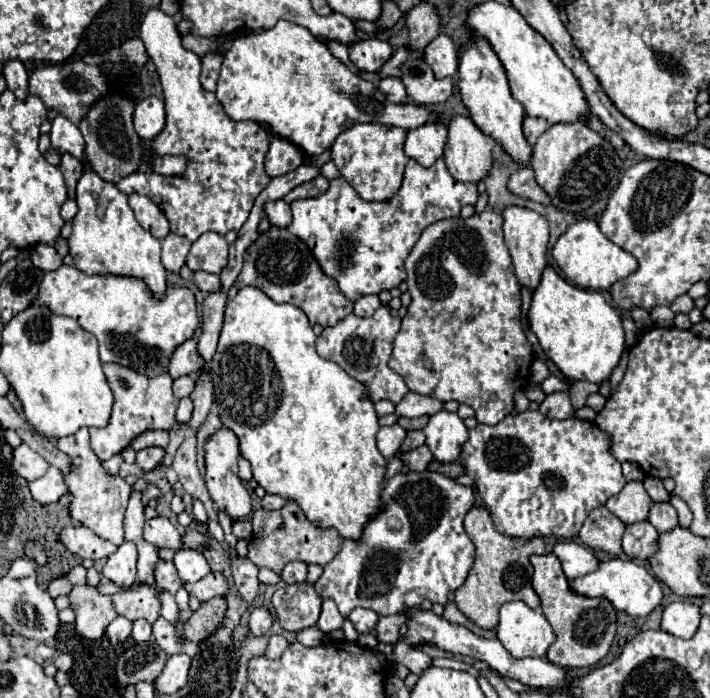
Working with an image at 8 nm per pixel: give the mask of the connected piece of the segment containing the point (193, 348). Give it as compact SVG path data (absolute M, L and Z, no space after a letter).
M191 338L191 340L183 342L173 352L173 358L171 358L171 364L169 364L169 374L173 378L185 376L185 374L195 374L195 372L199 372L203 368L203 362L205 360L197 352L197 340Z

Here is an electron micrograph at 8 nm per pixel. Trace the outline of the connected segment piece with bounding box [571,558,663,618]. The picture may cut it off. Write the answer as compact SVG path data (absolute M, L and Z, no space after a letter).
M623 558L603 560L597 572L591 572L579 580L571 580L571 588L575 588L575 592L583 592L583 596L603 596L611 600L617 610L625 610L633 618L649 616L663 600L661 582L645 566Z

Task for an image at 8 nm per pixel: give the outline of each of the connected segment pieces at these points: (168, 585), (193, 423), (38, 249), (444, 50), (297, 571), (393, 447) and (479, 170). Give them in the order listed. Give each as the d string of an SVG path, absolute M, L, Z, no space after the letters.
M159 560L159 564L157 564L155 582L157 582L157 584L155 584L157 588L169 590L171 594L175 594L175 592L183 586L183 582L179 580L179 576L177 576L177 572L175 572L175 564L173 564L173 562L163 562L163 560Z
M207 370L203 374L199 374L199 378L195 380L195 388L189 398L193 400L193 412L191 412L189 426L193 430L197 430L201 426L201 422L205 420L205 416L211 408L211 402L213 402L213 384L211 384Z
M37 244L31 250L31 260L43 272L51 272L63 264L63 258L57 254L57 250L53 246L47 246L47 244Z
M443 32L427 44L427 48L423 50L423 58L433 68L435 78L447 78L457 74L457 66L459 66L457 48L453 40Z
M287 562L281 578L285 584L297 584L297 582L305 582L307 576L307 564L305 562Z
M397 422L393 426L381 428L379 434L377 434L377 448L379 448L379 452L387 460L391 460L401 450L401 442L405 440L405 436L407 436L407 430L401 428Z
M453 116L447 124L447 142L443 148L443 160L449 168L449 172L461 180L461 182L479 182L483 176L487 176L487 168L491 168L491 150L495 146L495 140L487 134L483 134L469 116Z

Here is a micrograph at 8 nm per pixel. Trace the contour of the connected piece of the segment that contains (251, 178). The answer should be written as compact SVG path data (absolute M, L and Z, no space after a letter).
M151 8L141 24L139 36L147 48L149 58L157 66L157 74L165 96L165 112L167 112L167 124L163 132L151 140L151 148L157 156L185 156L187 168L185 168L185 174L181 176L161 176L157 172L149 172L143 176L127 176L117 184L117 188L127 194L137 192L151 198L165 212L171 232L187 238L189 242L195 242L205 232L217 232L225 236L229 230L239 230L245 224L255 198L271 182L271 178L263 168L263 160L269 150L271 136L257 122L249 122L249 120L233 122L231 118L227 118L217 96L201 86L199 82L201 60L199 56L195 56L193 52L181 46L181 36L171 16L167 16L159 8Z

